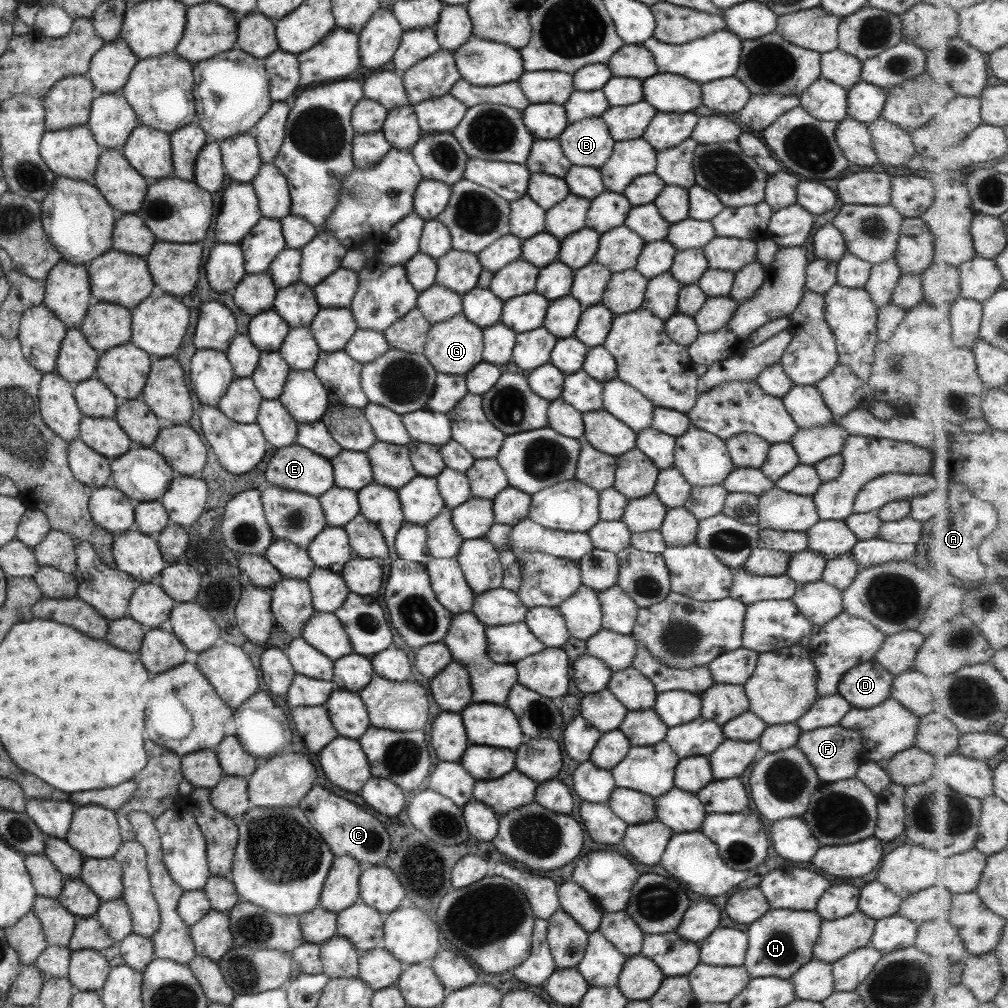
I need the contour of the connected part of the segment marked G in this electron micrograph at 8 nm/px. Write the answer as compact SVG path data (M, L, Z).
M462 313L446 321L432 324L425 337L425 350L422 355L436 372L464 375L471 367L482 361L482 329L469 322Z

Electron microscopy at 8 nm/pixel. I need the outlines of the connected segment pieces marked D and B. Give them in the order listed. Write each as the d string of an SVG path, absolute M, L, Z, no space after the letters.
M871 659L847 670L837 684L837 692L851 707L869 709L889 698L893 677Z
M601 117L584 118L567 124L557 141L572 165L596 169L607 162L614 144Z

